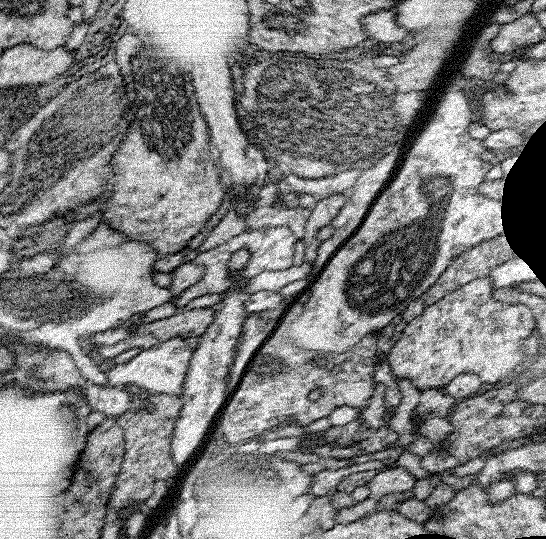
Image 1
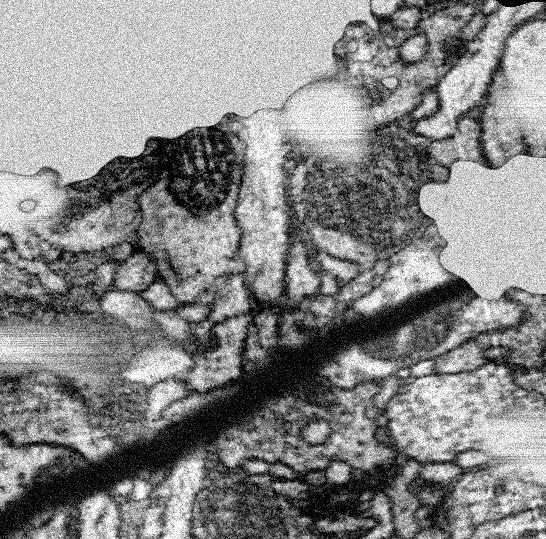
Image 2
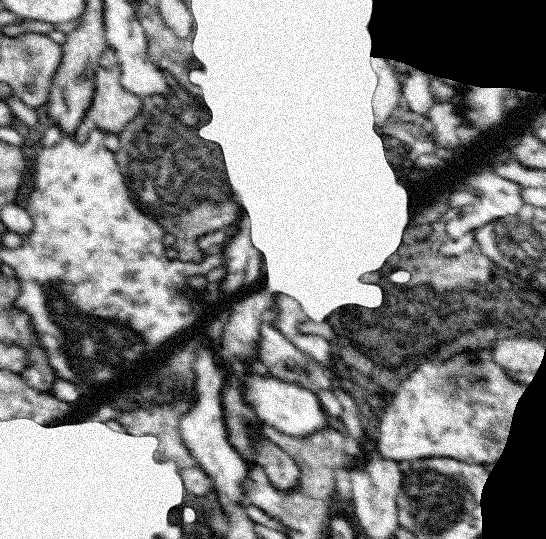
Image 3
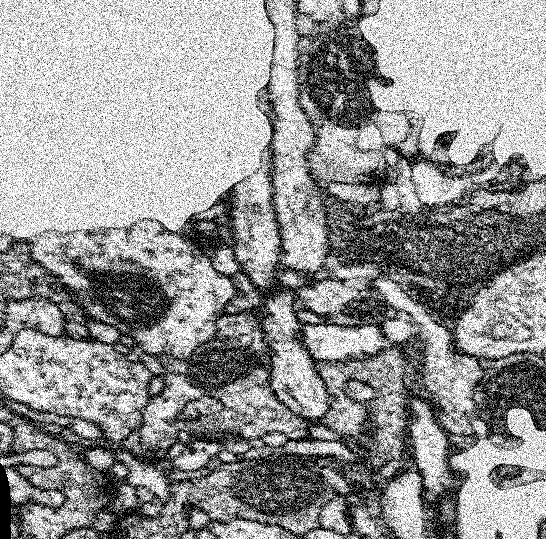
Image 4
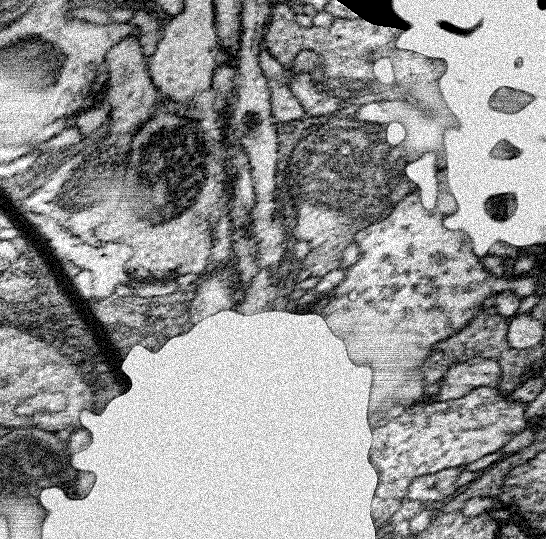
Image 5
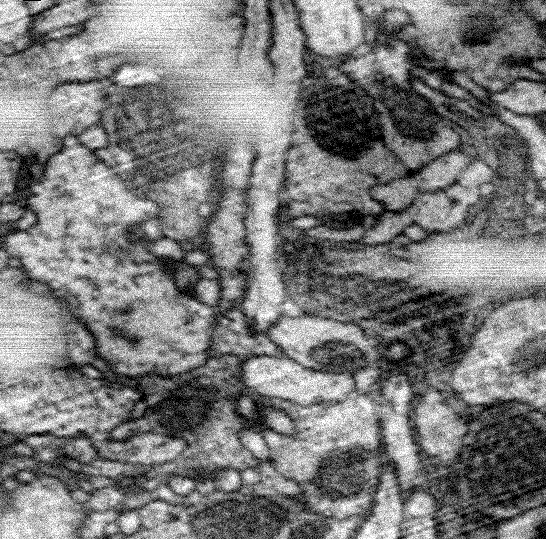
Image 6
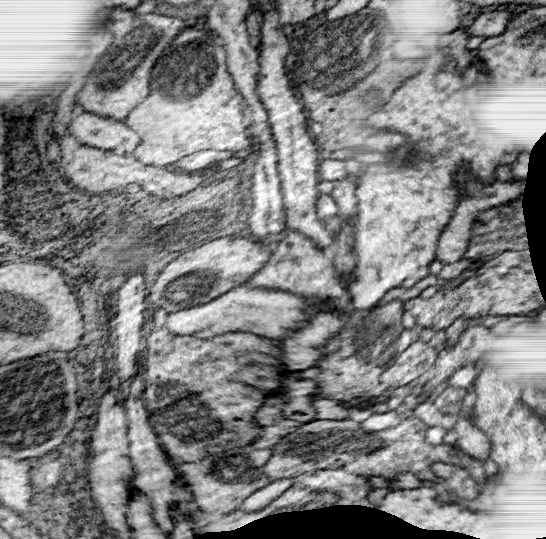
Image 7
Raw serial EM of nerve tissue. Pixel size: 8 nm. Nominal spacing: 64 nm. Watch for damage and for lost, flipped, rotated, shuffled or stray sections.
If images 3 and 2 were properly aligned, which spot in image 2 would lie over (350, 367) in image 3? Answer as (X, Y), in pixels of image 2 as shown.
(141, 389)

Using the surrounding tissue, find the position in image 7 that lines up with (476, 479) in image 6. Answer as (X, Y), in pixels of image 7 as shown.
(60, 421)

